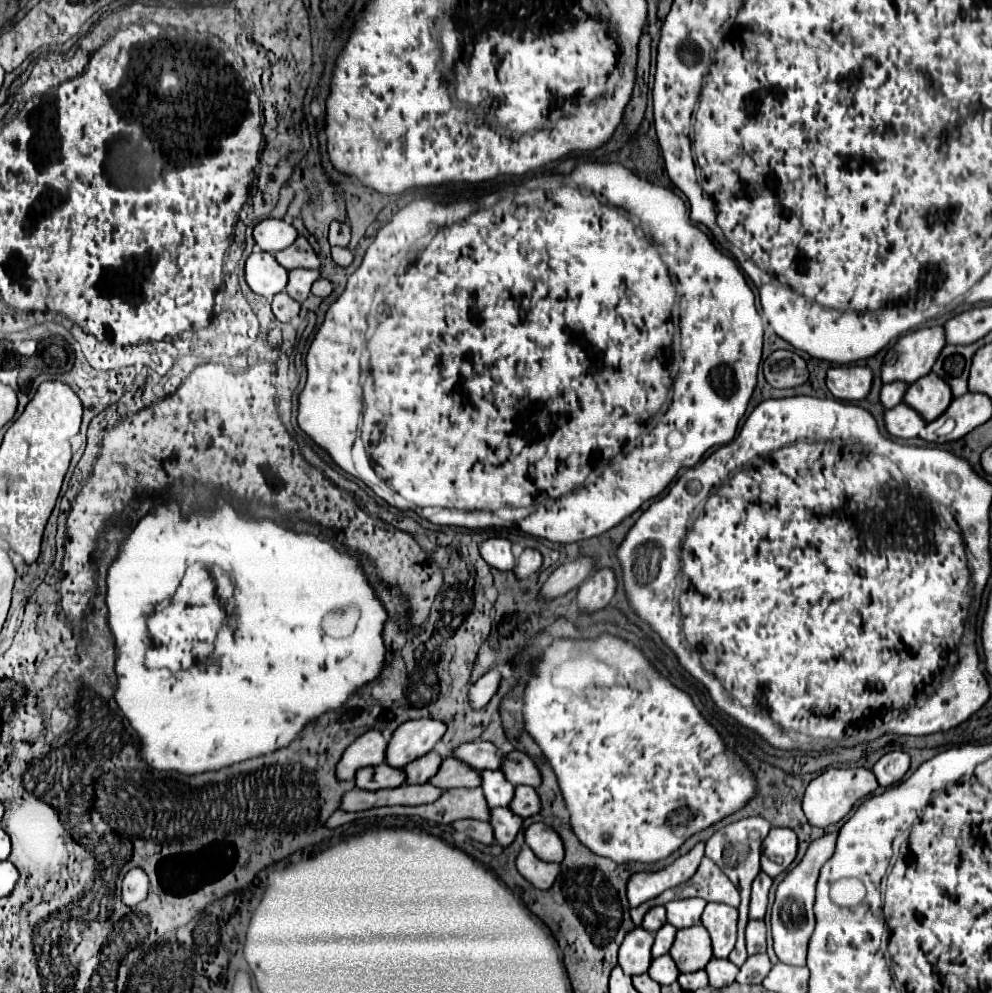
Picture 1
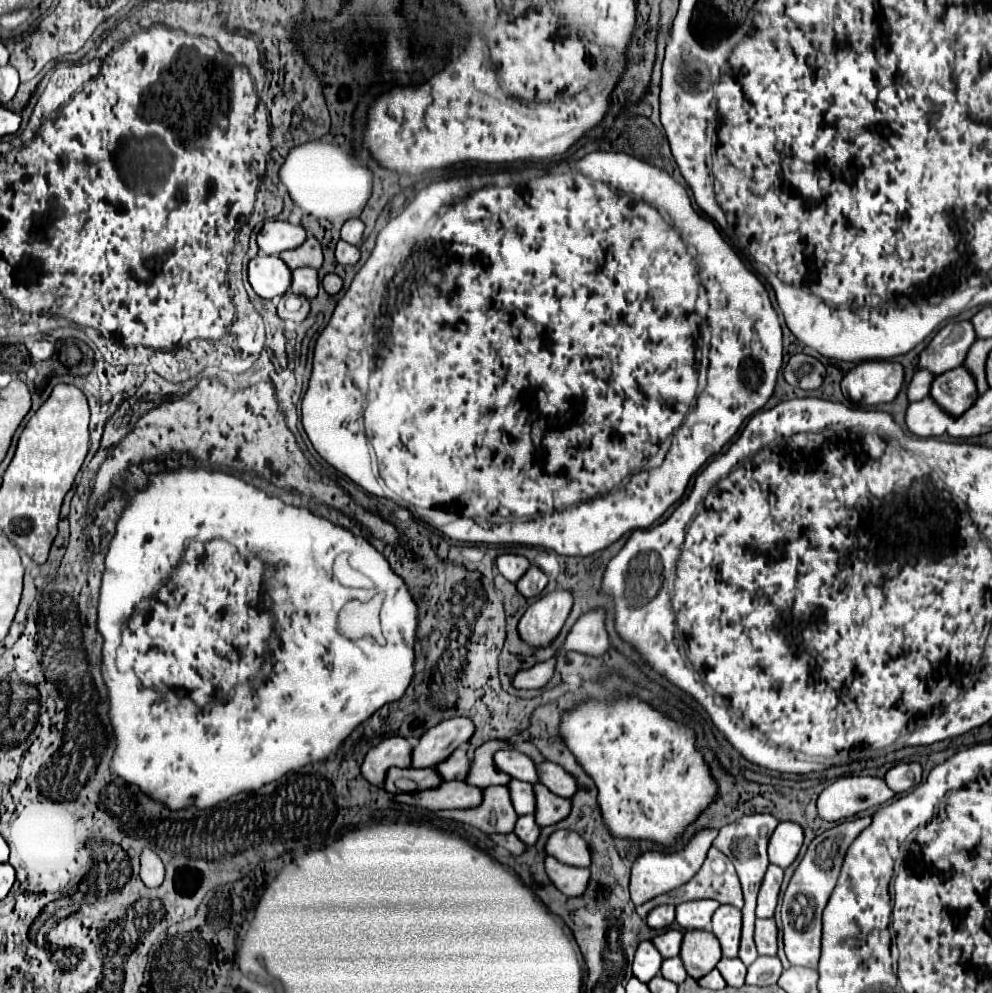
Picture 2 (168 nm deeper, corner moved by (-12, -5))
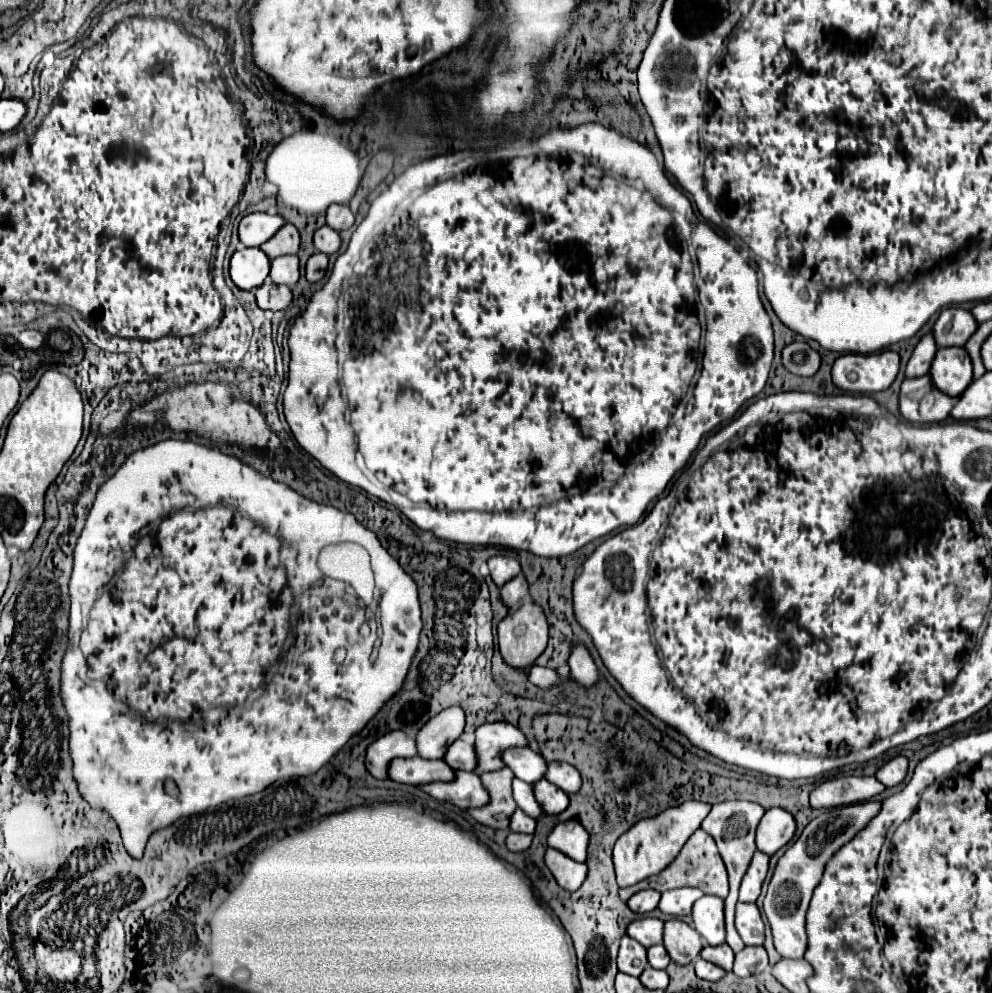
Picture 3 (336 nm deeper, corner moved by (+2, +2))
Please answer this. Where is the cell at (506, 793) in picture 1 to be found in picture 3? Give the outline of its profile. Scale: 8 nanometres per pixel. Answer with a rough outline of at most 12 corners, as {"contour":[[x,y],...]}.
{"contour":[[514,779],[514,799],[526,815],[544,815],[530,783]]}

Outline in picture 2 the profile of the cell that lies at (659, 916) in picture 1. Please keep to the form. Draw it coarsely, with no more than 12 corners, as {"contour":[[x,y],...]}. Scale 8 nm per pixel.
{"contour":[[658,906],[646,918],[654,930],[666,930],[676,920],[674,906]]}

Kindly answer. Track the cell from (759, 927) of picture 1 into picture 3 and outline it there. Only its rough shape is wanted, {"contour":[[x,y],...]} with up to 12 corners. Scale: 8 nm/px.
{"contour":[[756,903],[736,905],[736,929],[746,945],[764,943]]}

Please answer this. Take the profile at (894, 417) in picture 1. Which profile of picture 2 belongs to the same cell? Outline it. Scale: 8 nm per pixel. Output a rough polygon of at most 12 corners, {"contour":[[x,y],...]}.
{"contour":[[930,396],[906,410],[908,430],[942,436],[954,418]]}

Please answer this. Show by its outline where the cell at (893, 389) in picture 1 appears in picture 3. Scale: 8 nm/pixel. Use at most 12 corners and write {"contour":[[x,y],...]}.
{"contour":[[932,333],[918,341],[906,377],[926,375],[938,345]]}

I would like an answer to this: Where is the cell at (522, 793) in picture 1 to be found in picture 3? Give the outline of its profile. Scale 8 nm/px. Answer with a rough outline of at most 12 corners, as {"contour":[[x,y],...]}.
{"contour":[[548,779],[534,783],[534,795],[548,815],[564,811],[568,795]]}

